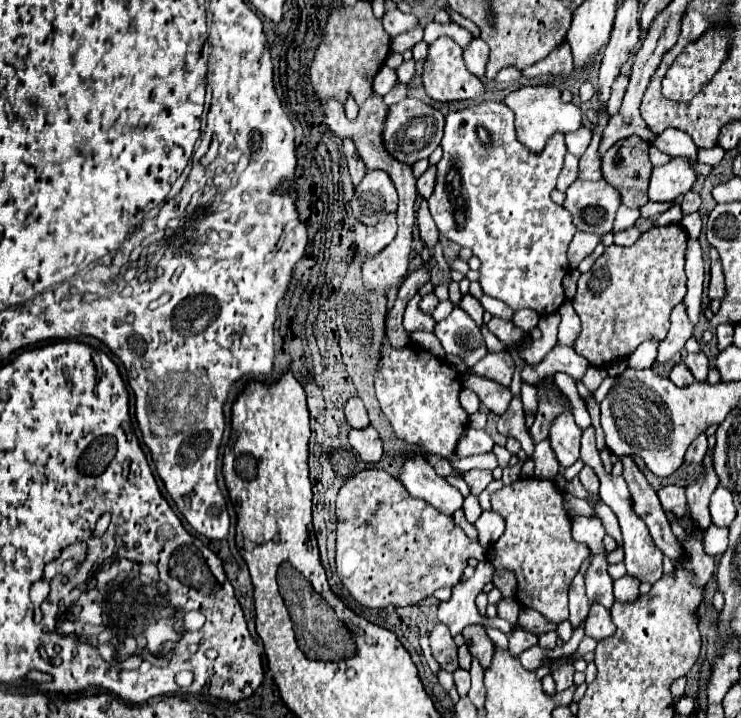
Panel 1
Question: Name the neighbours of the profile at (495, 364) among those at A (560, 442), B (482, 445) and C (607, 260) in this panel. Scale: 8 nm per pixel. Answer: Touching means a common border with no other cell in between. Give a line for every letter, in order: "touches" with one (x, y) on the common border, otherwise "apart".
A: apart
B: apart
C: apart

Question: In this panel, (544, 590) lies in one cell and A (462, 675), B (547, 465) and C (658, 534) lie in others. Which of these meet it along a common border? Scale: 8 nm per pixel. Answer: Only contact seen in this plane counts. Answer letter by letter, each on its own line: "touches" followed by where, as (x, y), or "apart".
A: apart
B: touches (543, 478)
C: apart

